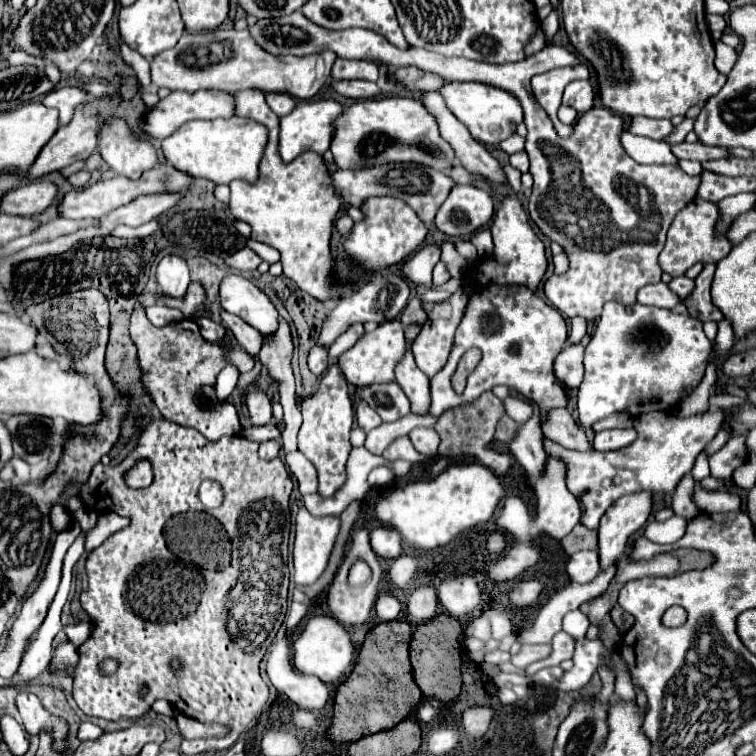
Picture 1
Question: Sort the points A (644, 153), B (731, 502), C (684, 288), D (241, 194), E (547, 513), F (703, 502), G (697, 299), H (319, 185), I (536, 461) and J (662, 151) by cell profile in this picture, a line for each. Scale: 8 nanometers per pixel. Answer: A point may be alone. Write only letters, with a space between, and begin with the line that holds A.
A J
B F
C
D H
E
G
I

